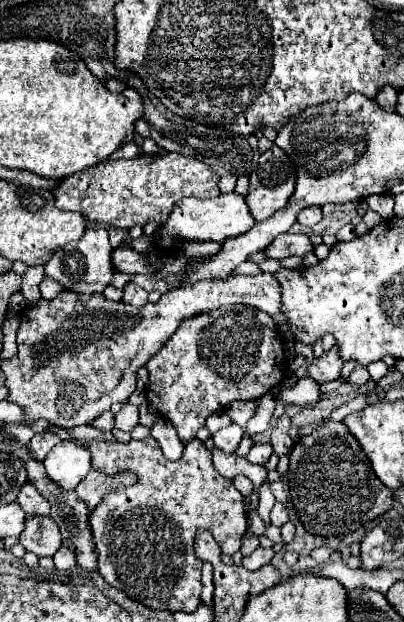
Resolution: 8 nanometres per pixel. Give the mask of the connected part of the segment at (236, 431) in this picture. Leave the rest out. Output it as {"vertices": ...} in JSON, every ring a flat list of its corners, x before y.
{"vertices":[[230,424,230,426,222,428,222,430,218,430,212,436,212,440,214,440,216,448,220,448,224,452,234,452,236,446,240,444,240,440,242,440,242,434,244,434,244,430,238,424]]}

